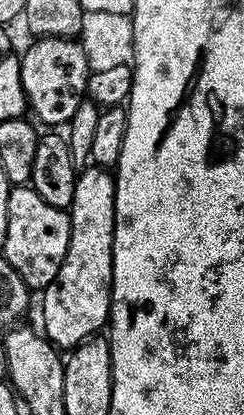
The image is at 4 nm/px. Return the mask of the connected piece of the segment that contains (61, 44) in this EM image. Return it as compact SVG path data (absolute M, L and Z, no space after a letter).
M42 37L33 42L25 53L19 54L22 87L28 99L28 109L41 126L67 126L74 111L78 111L86 99L90 72L86 51L79 40L70 37Z

